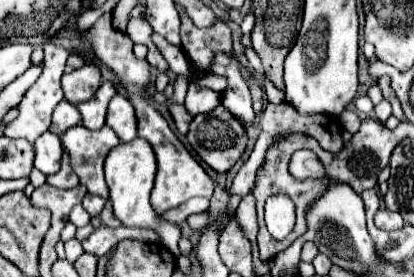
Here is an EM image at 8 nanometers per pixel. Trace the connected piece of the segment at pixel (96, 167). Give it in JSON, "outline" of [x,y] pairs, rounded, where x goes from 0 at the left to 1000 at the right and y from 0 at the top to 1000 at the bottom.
{"outline":[[[188,448],[155,477],[150,534],[164,549],[174,614],[217,700],[261,715],[261,671],[251,650],[251,570],[285,520],[290,505],[280,477],[261,455],[227,477]]]}

